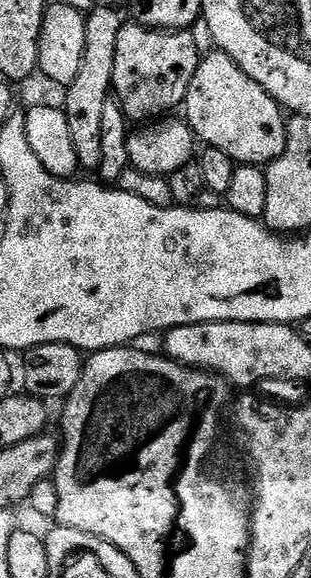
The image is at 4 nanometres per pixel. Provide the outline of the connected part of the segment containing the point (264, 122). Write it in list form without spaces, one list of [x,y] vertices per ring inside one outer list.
[[[220,51],[202,56],[195,79],[191,79],[191,87],[187,87],[183,120],[202,146],[231,155],[238,165],[267,167],[279,159],[287,147],[287,117],[277,100]]]

